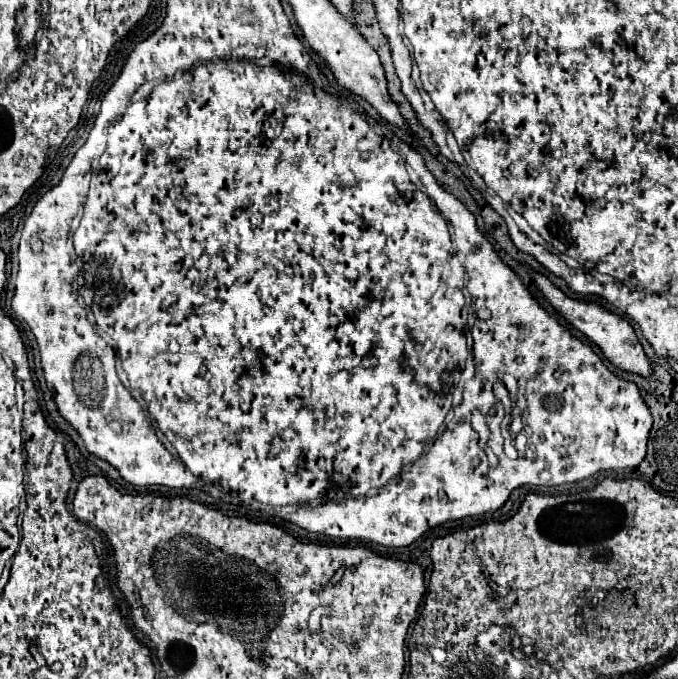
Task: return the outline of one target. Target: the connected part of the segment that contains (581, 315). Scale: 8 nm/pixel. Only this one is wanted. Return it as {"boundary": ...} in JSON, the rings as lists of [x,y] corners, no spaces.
{"boundary":[[[529,271],[531,273],[531,279],[533,283],[537,285],[537,289],[543,293],[543,297],[553,305],[555,311],[561,313],[561,317],[565,317],[575,329],[579,329],[581,333],[585,333],[593,343],[597,343],[603,351],[603,355],[619,369],[625,369],[625,371],[631,371],[631,373],[639,373],[643,377],[649,377],[653,375],[651,371],[651,365],[643,353],[643,347],[641,343],[637,341],[635,337],[635,331],[633,327],[621,319],[617,313],[613,311],[607,311],[603,305],[595,303],[595,301],[579,301],[579,299],[571,299],[569,295],[565,295],[559,287],[555,287],[545,275],[537,273],[537,271]]]}

